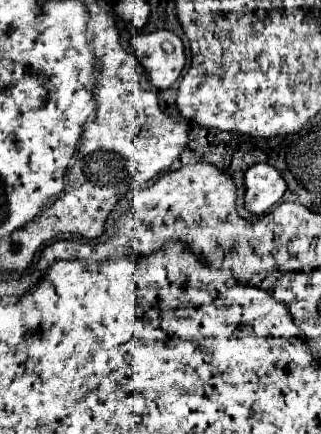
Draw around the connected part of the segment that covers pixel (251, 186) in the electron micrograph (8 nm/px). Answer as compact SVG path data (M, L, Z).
M267 163L253 165L245 173L245 209L255 215L267 213L287 191L285 179Z

